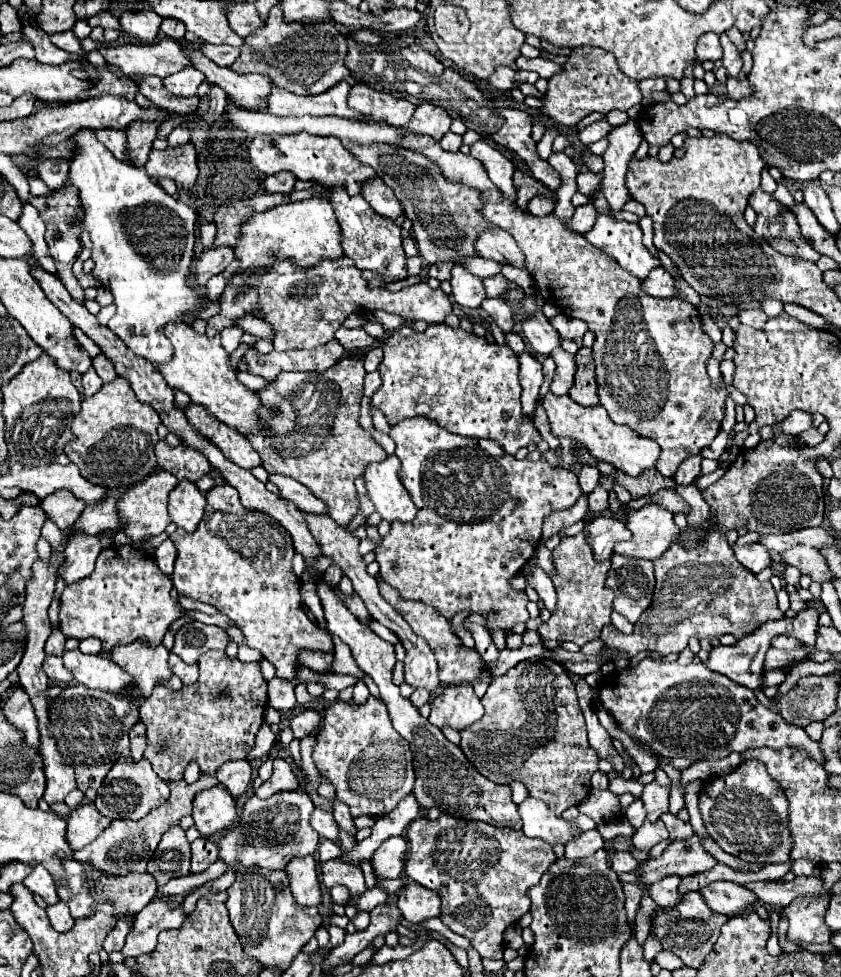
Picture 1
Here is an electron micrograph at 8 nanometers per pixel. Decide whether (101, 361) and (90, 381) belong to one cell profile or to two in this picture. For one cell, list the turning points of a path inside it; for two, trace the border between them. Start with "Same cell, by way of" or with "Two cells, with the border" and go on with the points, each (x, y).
Two cells, with the border (92, 367), (94, 367), (94, 370), (97, 372), (97, 375), (103, 380), (103, 383)

